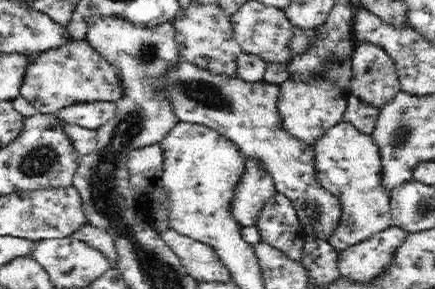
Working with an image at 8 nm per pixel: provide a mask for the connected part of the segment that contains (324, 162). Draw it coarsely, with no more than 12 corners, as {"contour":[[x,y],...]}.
{"contour":[[342,122],[315,144],[343,212],[336,250],[391,225],[381,152]]}

